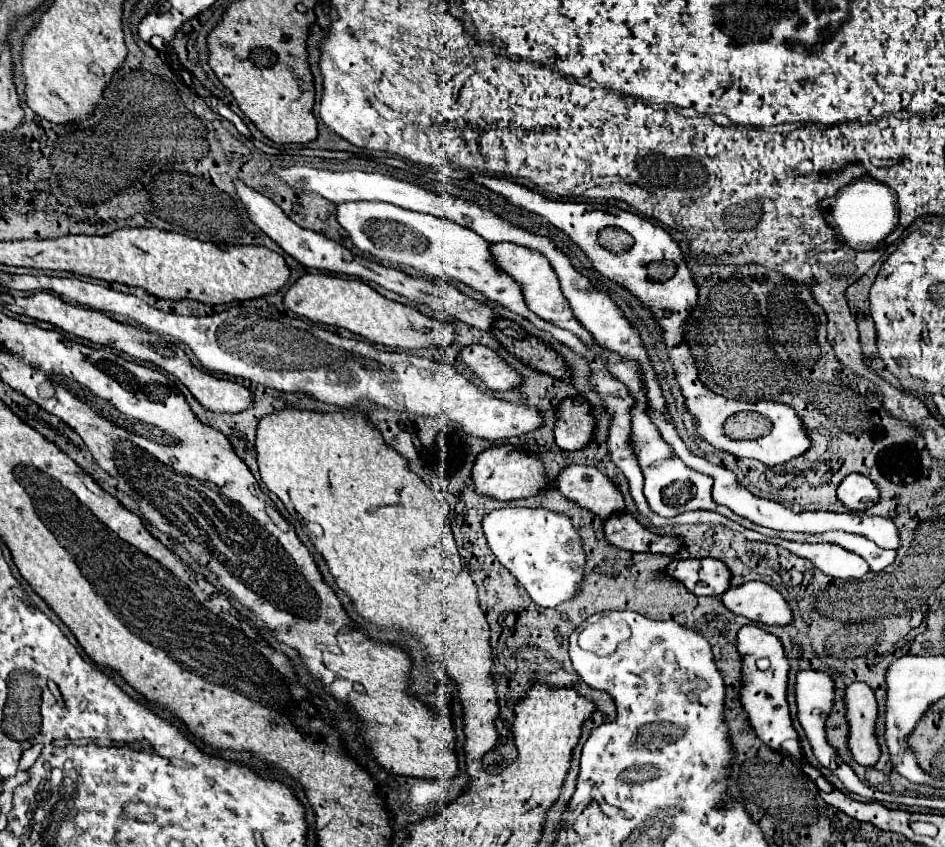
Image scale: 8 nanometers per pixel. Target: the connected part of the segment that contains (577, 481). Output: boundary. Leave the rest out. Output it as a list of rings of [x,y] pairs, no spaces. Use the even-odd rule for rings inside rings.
[[[568,466],[556,478],[556,486],[568,500],[592,510],[602,520],[626,510],[620,488],[598,468]]]

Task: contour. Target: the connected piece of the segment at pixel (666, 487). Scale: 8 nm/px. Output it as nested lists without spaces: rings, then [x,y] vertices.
[[[634,410],[634,420],[632,420],[632,442],[636,446],[636,454],[638,454],[638,462],[642,468],[642,474],[646,478],[644,484],[644,496],[650,504],[650,508],[664,516],[664,518],[672,518],[678,516],[682,512],[688,510],[714,510],[722,516],[728,516],[730,510],[726,506],[720,506],[712,500],[712,476],[708,474],[700,474],[698,470],[684,466],[684,462],[674,454],[672,446],[662,438],[658,426],[650,420],[648,414],[638,414]]]

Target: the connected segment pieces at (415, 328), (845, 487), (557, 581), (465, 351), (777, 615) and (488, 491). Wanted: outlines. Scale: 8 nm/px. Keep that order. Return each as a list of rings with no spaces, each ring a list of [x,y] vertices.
[[[306,274],[290,286],[284,304],[298,316],[304,316],[312,322],[346,328],[374,344],[384,344],[392,348],[448,348],[456,340],[452,324],[428,318],[412,306],[388,300],[358,278]]]
[[[850,474],[838,486],[838,500],[854,512],[872,508],[880,498],[878,486],[864,474]]]
[[[500,508],[482,518],[482,530],[498,562],[526,588],[528,596],[542,608],[558,606],[572,600],[584,580],[586,554],[582,538],[576,534],[572,520],[564,514],[544,508]]]
[[[466,346],[460,352],[460,358],[464,364],[468,364],[478,378],[496,392],[506,392],[512,388],[518,388],[522,384],[522,376],[494,350],[486,346]]]
[[[746,582],[740,588],[730,588],[720,598],[728,610],[752,622],[776,626],[786,626],[792,622],[790,604],[766,582]]]
[[[510,444],[484,450],[484,454],[480,454],[480,458],[476,458],[476,466],[472,470],[472,480],[474,480],[476,492],[492,496],[496,500],[530,498],[530,496],[536,496],[538,492],[546,490],[550,484],[540,454],[510,450]]]

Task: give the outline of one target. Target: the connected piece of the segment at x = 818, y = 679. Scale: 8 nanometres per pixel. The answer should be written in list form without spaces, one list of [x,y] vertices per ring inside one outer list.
[[[804,670],[804,672],[798,672],[798,676],[796,676],[796,702],[798,702],[800,724],[806,730],[806,736],[810,740],[812,748],[814,748],[814,754],[824,764],[822,742],[828,746],[824,726],[826,726],[826,718],[830,716],[832,706],[834,706],[834,680],[826,672],[822,672],[822,670]]]

